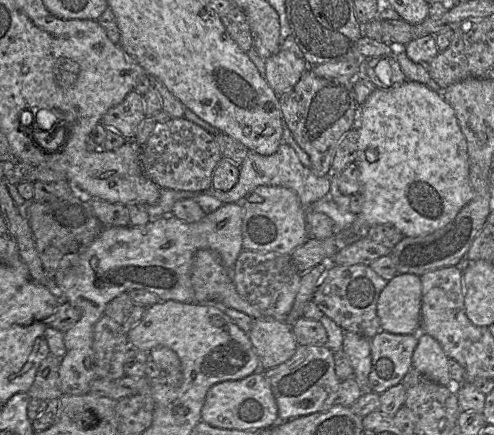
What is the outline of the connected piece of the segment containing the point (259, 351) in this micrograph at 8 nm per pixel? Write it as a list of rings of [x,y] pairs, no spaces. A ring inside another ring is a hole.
[[[274,318],[253,319],[248,337],[264,371],[289,360],[298,347],[291,325]]]

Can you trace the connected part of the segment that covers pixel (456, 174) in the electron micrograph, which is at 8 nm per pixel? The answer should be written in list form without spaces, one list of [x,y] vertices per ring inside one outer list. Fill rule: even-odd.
[[[406,80],[389,89],[376,87],[360,107],[357,107],[356,102],[353,128],[359,132],[355,163],[360,172],[362,209],[345,231],[326,239],[309,237],[290,254],[300,273],[305,273],[320,263],[330,263],[341,247],[367,236],[368,229],[373,225],[392,224],[406,237],[430,234],[451,222],[473,197],[467,141],[455,110],[442,95],[426,85]]]

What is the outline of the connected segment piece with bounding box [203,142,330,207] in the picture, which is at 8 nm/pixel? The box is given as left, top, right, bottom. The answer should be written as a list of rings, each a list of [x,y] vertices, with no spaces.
[[[285,142],[279,145],[278,150],[268,156],[250,151],[239,167],[239,179],[235,186],[228,191],[210,188],[206,192],[220,200],[223,204],[241,201],[249,192],[259,186],[283,186],[296,192],[301,204],[305,207],[322,199],[330,190],[329,177],[318,177],[309,167],[304,166],[295,150]]]

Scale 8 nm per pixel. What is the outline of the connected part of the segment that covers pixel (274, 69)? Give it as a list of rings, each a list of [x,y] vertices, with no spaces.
[[[282,48],[264,61],[265,79],[277,96],[292,89],[309,67],[303,57]]]

